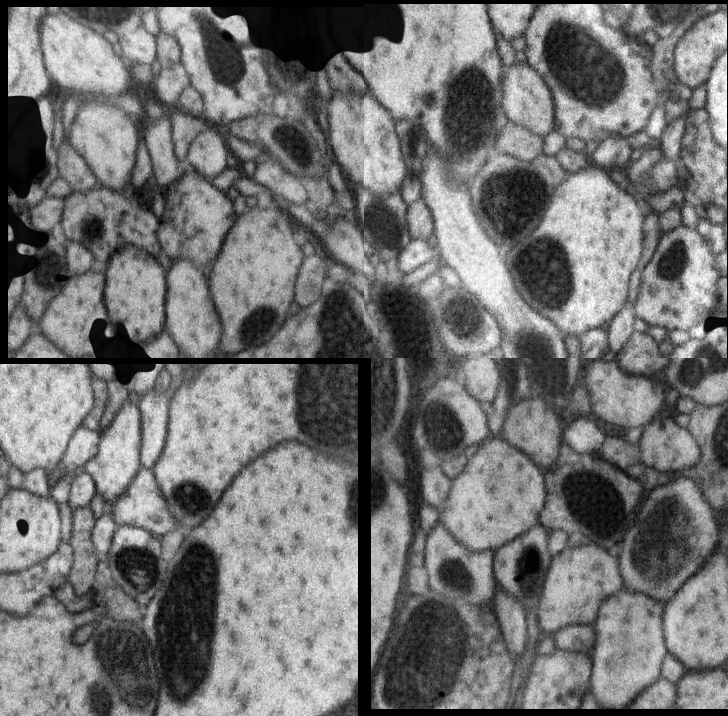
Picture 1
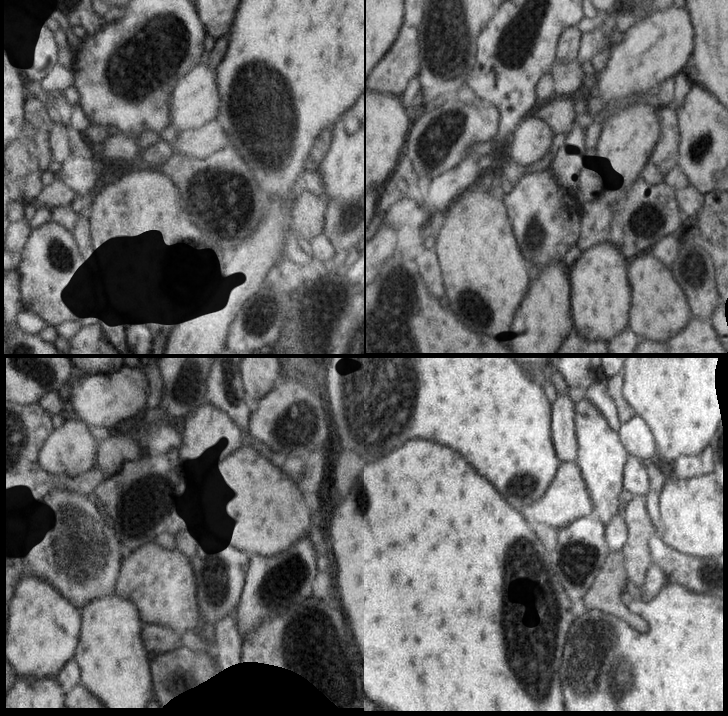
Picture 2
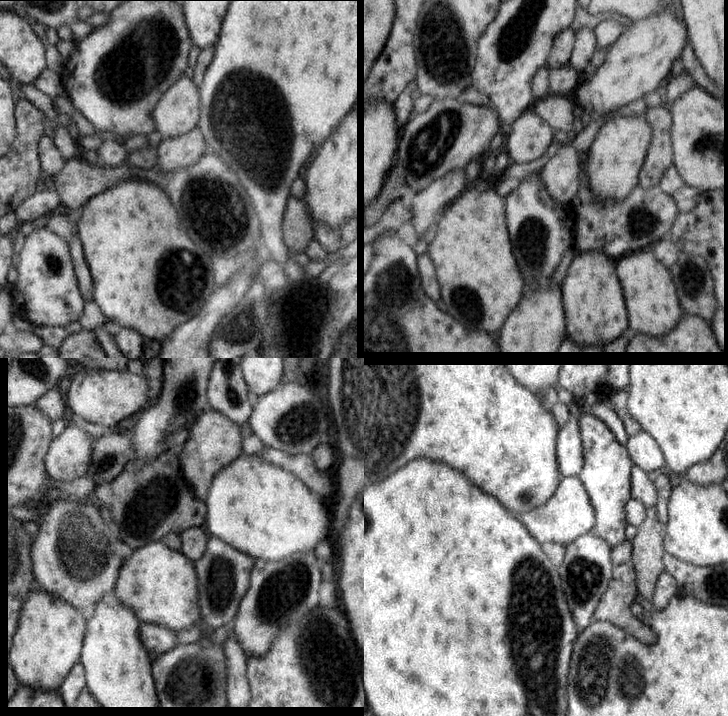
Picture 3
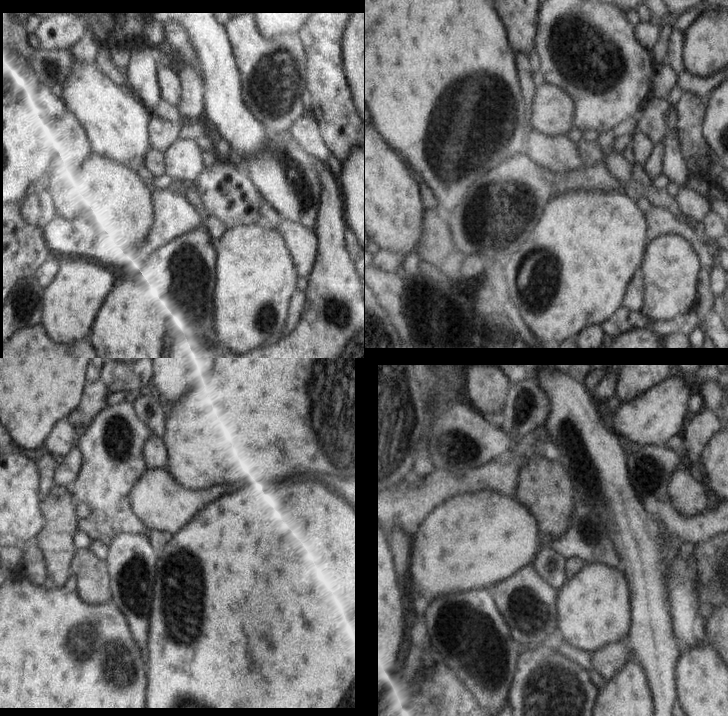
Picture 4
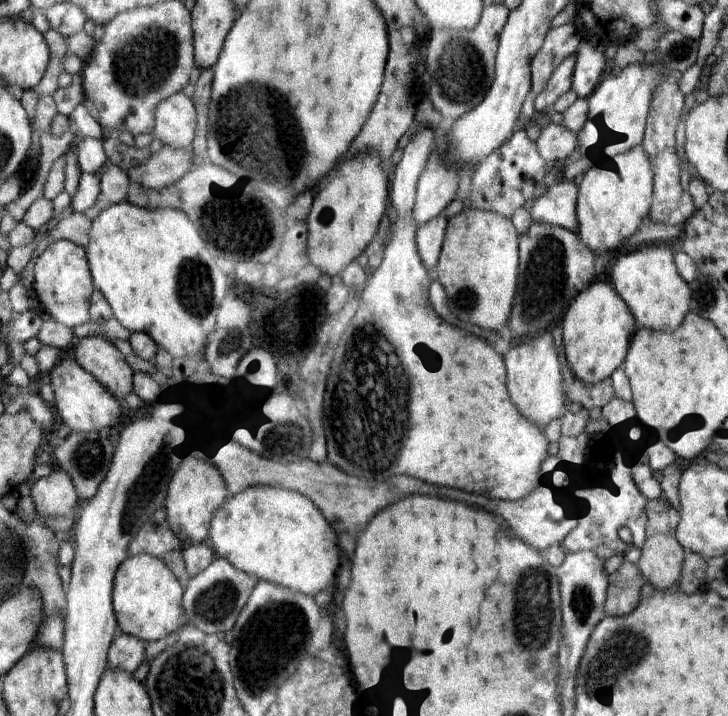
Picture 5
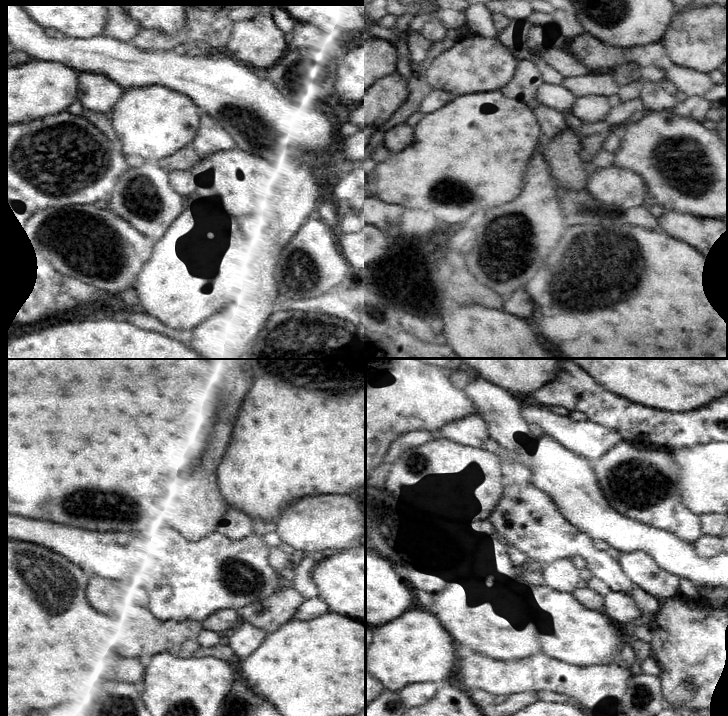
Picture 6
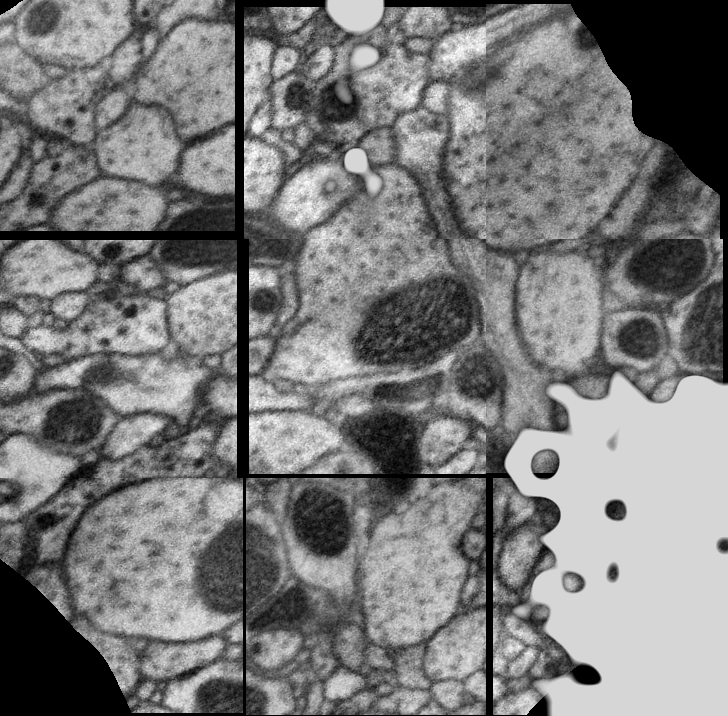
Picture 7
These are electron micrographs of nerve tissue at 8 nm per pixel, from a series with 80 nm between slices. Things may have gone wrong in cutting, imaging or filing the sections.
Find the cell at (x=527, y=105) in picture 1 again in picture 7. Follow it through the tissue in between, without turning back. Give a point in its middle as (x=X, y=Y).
(x=269, y=649)

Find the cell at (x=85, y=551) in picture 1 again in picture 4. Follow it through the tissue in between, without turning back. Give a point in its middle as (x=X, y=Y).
(x=56, y=543)

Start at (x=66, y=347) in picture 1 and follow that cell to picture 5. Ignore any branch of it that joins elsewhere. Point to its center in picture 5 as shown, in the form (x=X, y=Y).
(x=651, y=285)

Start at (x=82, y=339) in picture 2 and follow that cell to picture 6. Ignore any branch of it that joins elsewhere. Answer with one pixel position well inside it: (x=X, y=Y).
(x=373, y=107)

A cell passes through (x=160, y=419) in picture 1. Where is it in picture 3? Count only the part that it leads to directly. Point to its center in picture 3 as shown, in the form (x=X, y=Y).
(x=570, y=448)

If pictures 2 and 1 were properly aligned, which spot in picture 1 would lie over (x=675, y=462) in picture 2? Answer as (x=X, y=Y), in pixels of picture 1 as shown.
(x=39, y=474)

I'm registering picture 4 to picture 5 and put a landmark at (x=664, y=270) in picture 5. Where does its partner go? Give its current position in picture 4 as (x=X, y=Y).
(x=63, y=278)

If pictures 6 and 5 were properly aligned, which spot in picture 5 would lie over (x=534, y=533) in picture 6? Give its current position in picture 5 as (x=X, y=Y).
(x=522, y=174)

